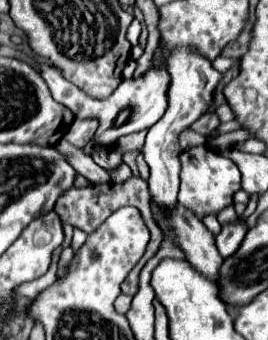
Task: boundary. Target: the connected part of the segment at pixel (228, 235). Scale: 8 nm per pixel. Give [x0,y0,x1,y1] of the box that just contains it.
[216,217,248,257]

